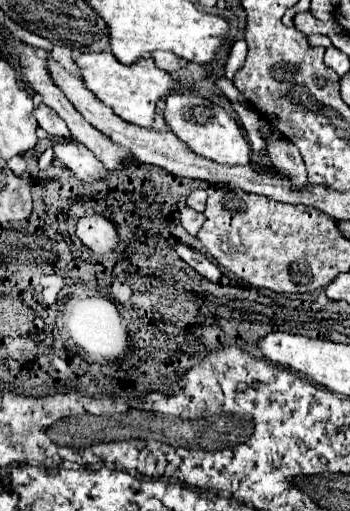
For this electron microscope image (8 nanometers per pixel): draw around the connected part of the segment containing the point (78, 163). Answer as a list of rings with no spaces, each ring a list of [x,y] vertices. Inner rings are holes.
[[[58,140],[52,144],[52,150],[56,158],[82,182],[94,182],[106,174],[106,168],[102,168],[100,160],[76,140]]]

